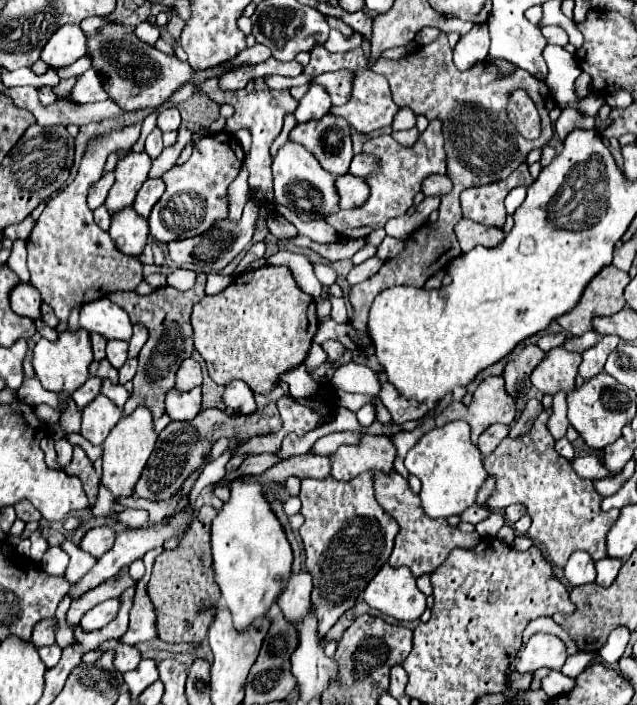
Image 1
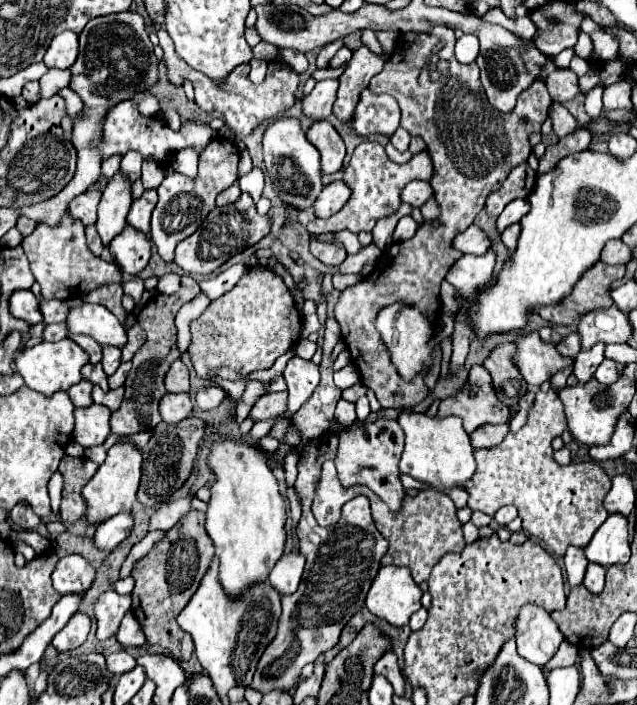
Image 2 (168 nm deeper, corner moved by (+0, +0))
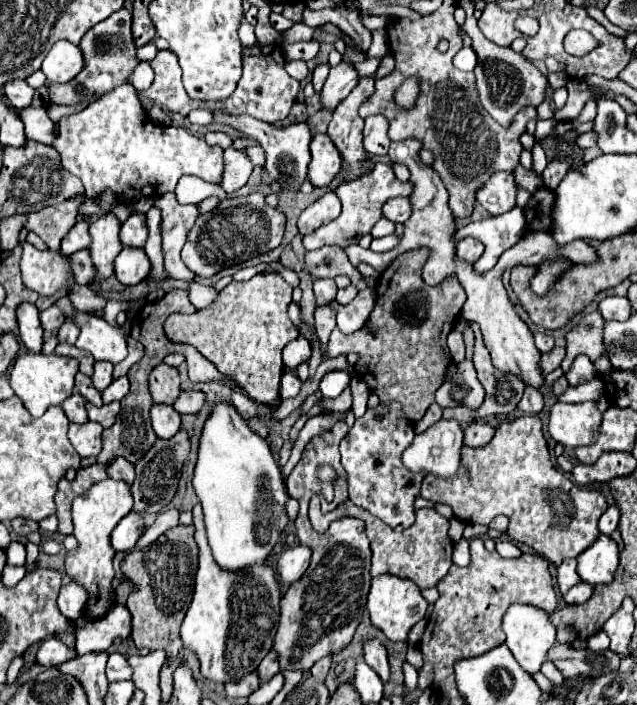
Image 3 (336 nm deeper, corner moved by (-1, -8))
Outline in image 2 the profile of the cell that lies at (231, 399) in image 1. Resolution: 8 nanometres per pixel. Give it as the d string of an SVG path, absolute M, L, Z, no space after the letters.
M207 387L207 389L201 389L197 393L197 405L203 409L203 411L211 411L211 409L217 409L225 399L229 399L227 391L221 389L221 387Z

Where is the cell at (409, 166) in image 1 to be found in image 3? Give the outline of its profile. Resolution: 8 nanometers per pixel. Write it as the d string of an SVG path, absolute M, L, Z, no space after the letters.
M376 163L374 171L368 175L358 177L356 181L346 181L336 189L336 195L342 203L342 213L338 219L334 219L328 225L322 225L320 229L316 229L314 233L302 237L302 245L306 251L314 251L320 249L324 245L340 245L340 247L348 247L358 243L358 237L362 237L364 233L370 233L370 229L374 227L374 223L378 219L382 219L382 205L392 199L392 197L400 197L400 195L410 195L412 193L412 185L410 183L400 183L394 173L392 167L386 163Z

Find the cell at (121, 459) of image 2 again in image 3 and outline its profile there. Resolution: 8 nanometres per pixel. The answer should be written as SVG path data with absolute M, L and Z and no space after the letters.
M106 479L102 483L92 485L86 493L78 495L72 503L74 537L78 539L78 547L74 551L66 553L64 569L66 569L66 575L72 581L76 581L78 585L82 585L88 593L88 601L84 607L84 615L88 615L88 619L94 619L94 621L102 619L114 607L112 559L114 559L116 551L110 545L110 533L120 523L120 519L130 513L132 503L134 501L130 495L130 485L126 485L124 481L114 481L114 479Z

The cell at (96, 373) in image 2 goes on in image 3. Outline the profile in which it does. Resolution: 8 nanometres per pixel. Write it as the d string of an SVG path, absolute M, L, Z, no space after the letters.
M82 373L76 375L76 391L78 391L86 401L90 401L92 405L102 405L102 395L100 395L100 391L96 391L94 385L92 385L92 379L86 377L86 375L82 375Z

